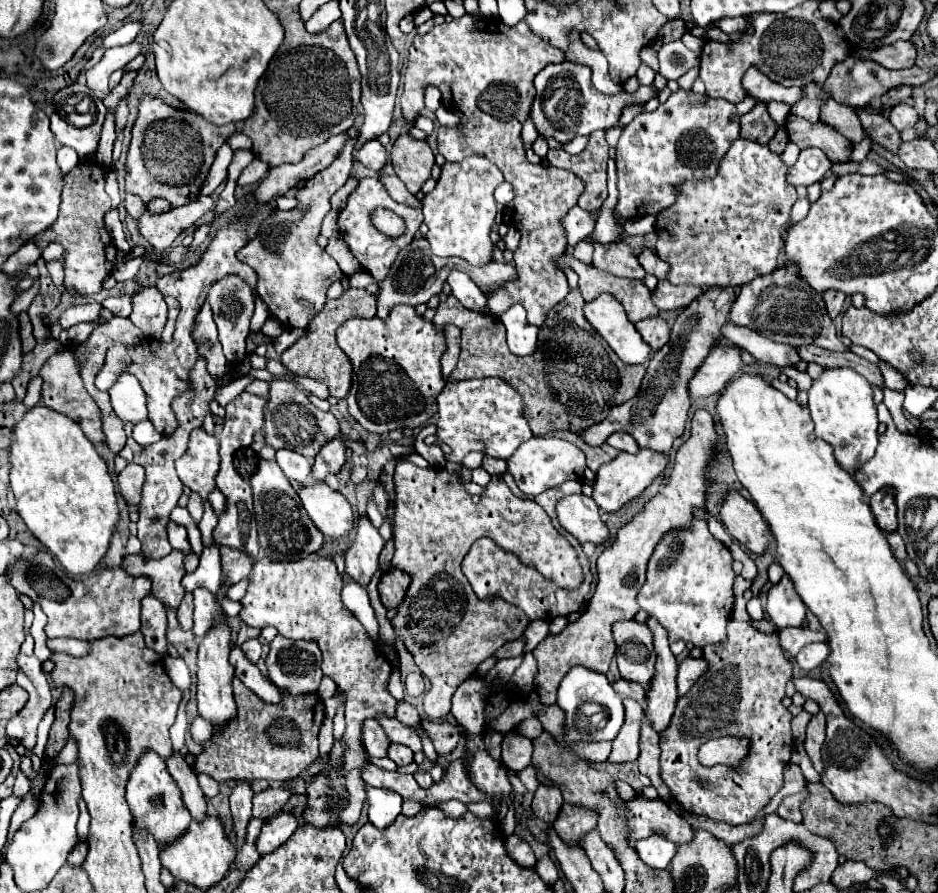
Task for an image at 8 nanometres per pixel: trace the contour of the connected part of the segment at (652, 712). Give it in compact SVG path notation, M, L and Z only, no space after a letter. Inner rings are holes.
M646 619L646 627L652 631L654 637L654 651L656 651L656 665L654 665L654 681L650 681L646 691L646 709L644 715L656 729L662 733L668 729L670 719L674 715L674 707L678 701L676 693L676 659L670 651L670 641L666 629L654 619Z

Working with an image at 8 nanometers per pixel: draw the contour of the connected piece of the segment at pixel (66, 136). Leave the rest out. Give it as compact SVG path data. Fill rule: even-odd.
M98 105L98 111L94 113L92 123L86 127L76 127L70 121L62 119L58 113L52 113L50 115L52 133L60 145L68 145L68 147L76 149L76 153L80 157L84 157L88 153L94 153L98 147L102 123L104 123L104 113L106 113L106 109L102 105Z

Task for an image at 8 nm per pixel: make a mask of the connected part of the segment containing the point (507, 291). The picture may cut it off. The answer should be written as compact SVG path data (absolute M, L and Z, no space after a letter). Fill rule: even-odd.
M464 15L460 19L454 19L450 23L434 25L426 35L416 35L410 47L408 67L404 75L404 93L402 93L402 111L408 123L412 123L418 117L418 111L424 107L422 91L426 85L436 85L442 91L444 107L460 117L460 123L456 127L438 127L438 153L446 161L462 161L468 155L484 155L492 163L500 167L504 173L504 179L514 185L516 197L514 197L514 215L512 223L520 231L520 247L514 251L514 263L516 263L516 279L508 281L506 285L498 287L494 293L486 295L486 307L492 315L502 315L510 305L522 303L522 307L528 311L528 321L532 325L542 325L546 313L560 303L570 287L566 281L566 275L558 269L558 257L566 251L566 233L562 233L562 217L576 205L580 193L584 191L584 183L580 177L566 169L558 169L552 165L534 165L524 155L524 143L520 137L522 123L530 115L530 105L534 99L534 77L540 69L544 69L550 63L562 63L564 53L556 47L550 47L544 43L538 35L534 35L526 21L520 21L514 27L506 27L504 23L498 23L492 17L484 17L480 21L474 21L472 15Z

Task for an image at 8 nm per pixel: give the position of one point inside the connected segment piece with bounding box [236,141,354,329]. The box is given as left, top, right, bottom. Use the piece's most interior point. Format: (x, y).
(290, 265)

